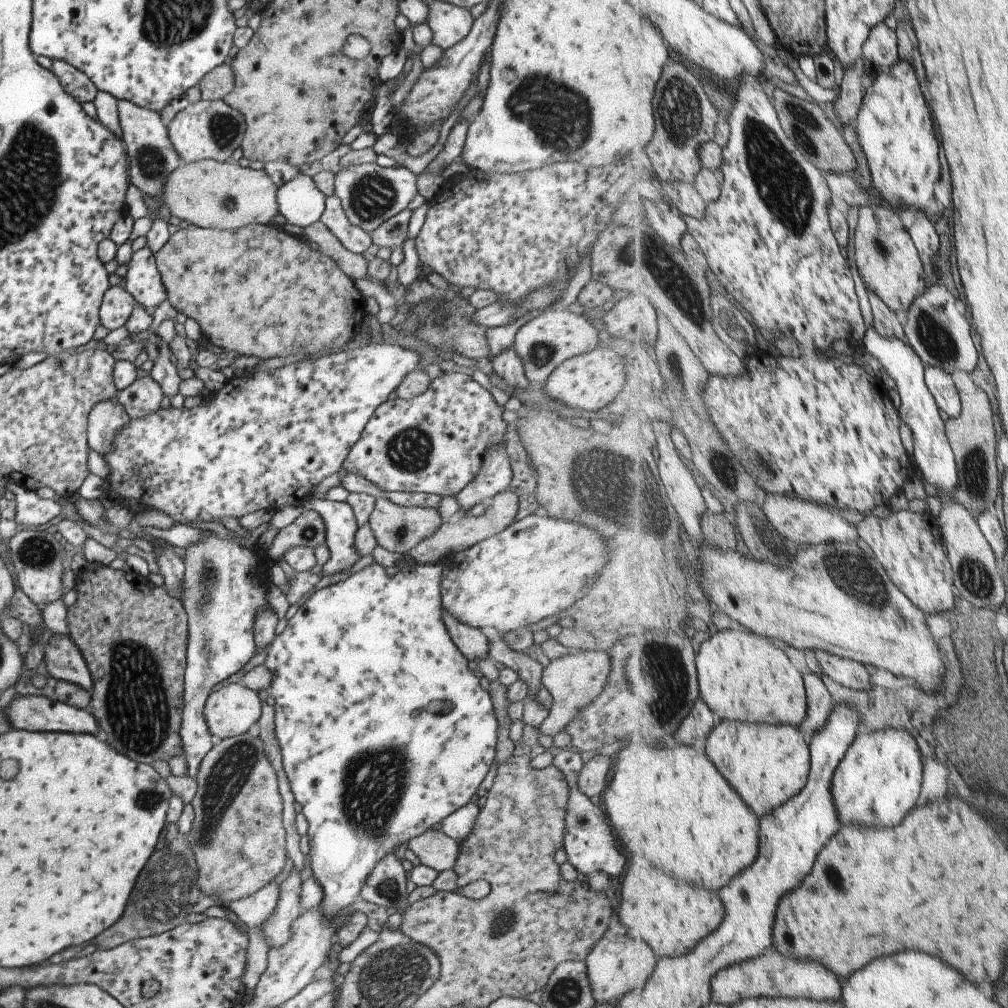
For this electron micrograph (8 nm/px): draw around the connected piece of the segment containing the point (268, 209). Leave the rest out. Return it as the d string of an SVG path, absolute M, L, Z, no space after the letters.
M211 159L180 163L167 176L160 190L160 198L170 216L189 222L202 229L234 229L250 224L269 224L271 216L277 215L275 191L277 186L271 182L265 171L241 167L233 160L214 161Z

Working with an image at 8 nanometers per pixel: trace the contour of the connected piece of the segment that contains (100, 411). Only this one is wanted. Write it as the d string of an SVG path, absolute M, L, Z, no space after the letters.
M115 397L97 401L87 415L86 441L92 448L104 456L108 451L114 432L129 420L125 409Z

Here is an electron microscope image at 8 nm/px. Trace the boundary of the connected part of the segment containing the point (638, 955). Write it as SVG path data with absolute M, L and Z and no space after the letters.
M617 926L615 934L611 934L610 927L590 952L583 961L586 964L587 980L595 1005L615 1005L625 992L631 992L635 988L643 990L657 966L655 952L645 942L631 942L627 936L619 936Z

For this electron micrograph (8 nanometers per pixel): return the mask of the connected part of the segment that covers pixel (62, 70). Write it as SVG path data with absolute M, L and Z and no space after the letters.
M50 59L51 67L48 69L51 74L60 82L61 88L74 98L79 104L91 102L96 95L96 88L93 83L76 68L59 59Z

